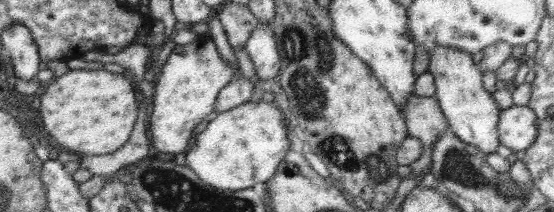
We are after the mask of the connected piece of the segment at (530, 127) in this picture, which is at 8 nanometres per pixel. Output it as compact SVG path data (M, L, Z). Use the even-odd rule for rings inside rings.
M511 106L498 118L499 142L513 152L527 150L538 133L537 116L527 106Z

